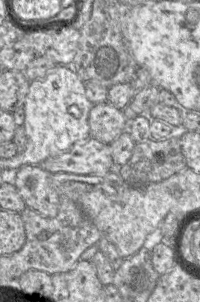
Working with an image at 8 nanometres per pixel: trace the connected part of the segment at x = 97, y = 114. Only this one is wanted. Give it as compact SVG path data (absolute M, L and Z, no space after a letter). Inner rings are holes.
M109 103L94 104L89 114L91 137L111 144L120 134L128 130L128 119L123 110Z

